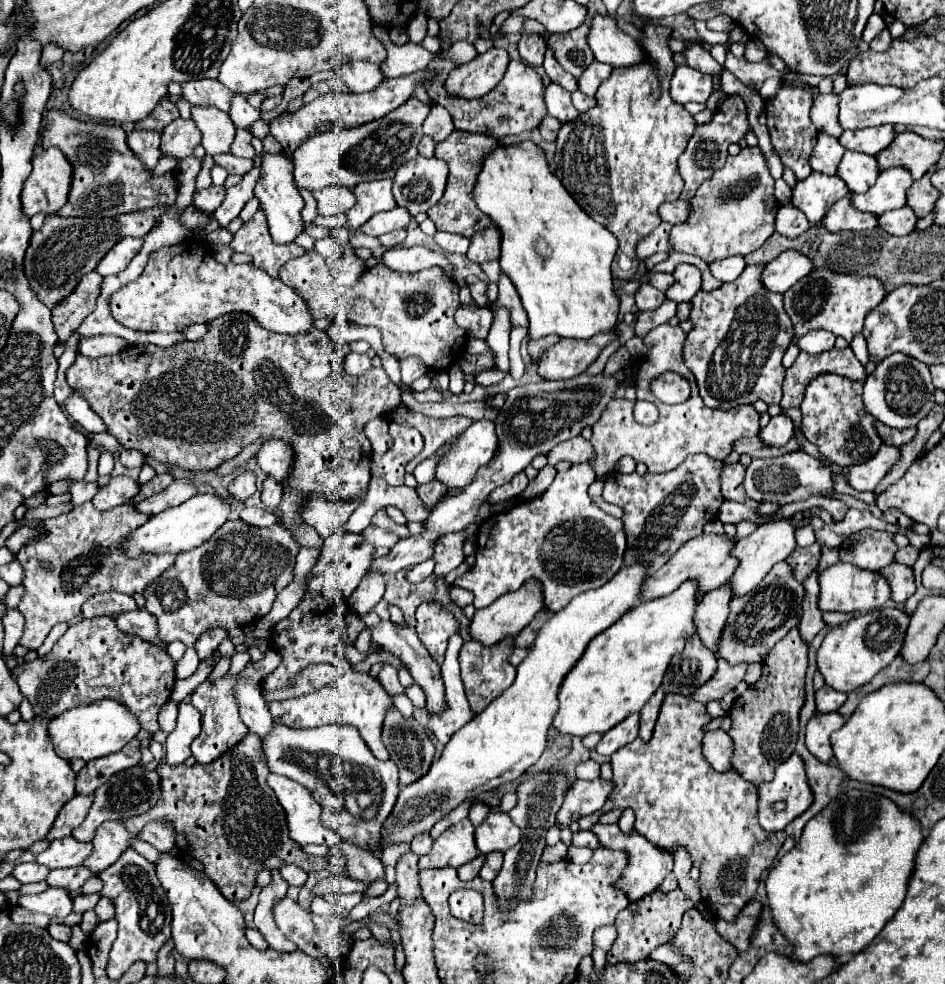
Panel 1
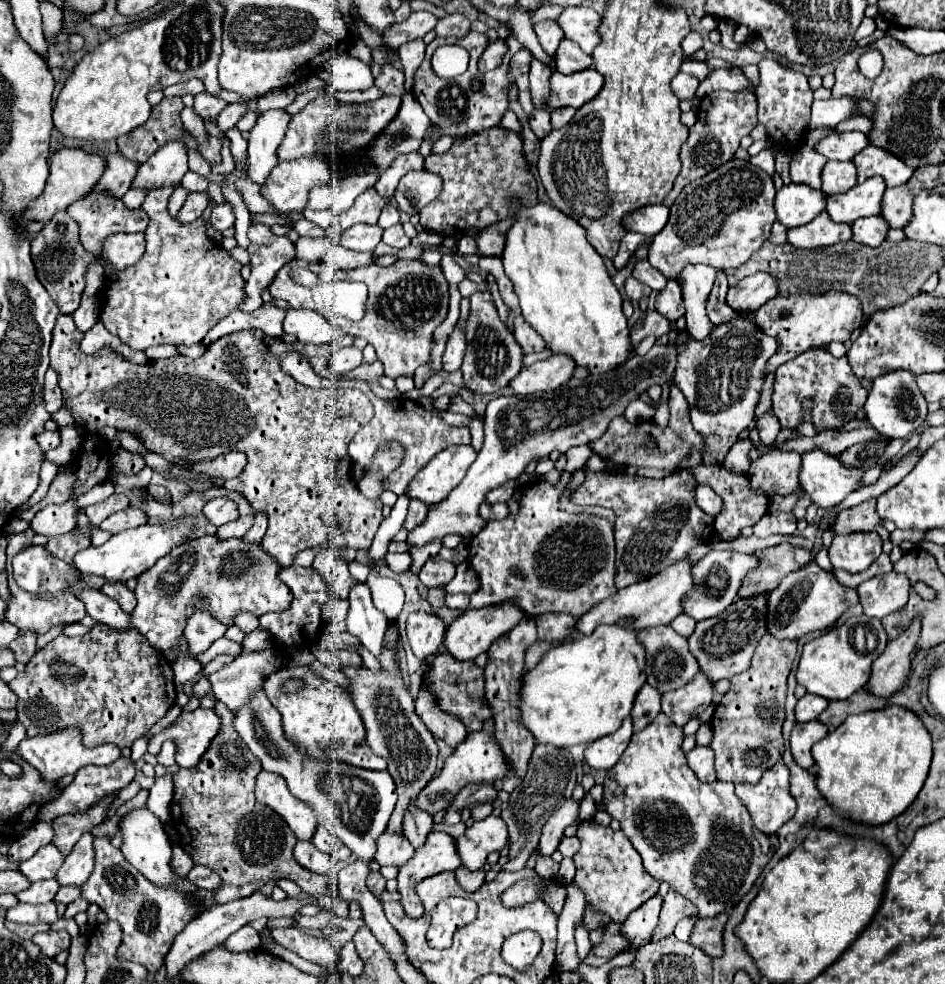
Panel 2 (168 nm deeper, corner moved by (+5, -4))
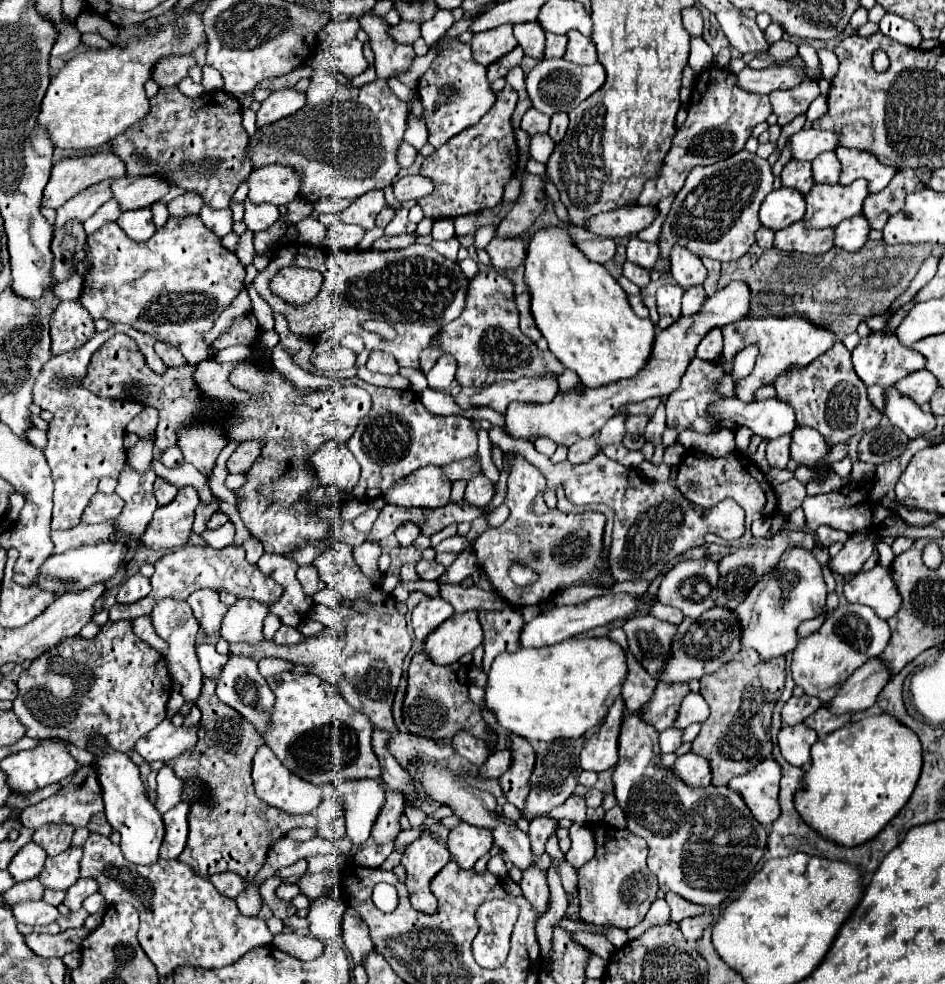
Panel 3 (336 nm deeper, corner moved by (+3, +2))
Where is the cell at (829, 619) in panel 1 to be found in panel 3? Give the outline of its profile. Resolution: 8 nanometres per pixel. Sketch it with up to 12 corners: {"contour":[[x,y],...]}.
{"contour":[[879,564],[847,582],[849,602],[895,616],[901,594]]}

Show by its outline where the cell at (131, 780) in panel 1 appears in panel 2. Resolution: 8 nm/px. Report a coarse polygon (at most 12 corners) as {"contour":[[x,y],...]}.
{"contour":[[113,798],[93,810],[53,820],[51,844],[67,856],[107,814]]}

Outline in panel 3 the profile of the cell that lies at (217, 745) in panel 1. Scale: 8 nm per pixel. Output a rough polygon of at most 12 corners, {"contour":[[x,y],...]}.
{"contour":[[169,718],[135,744],[147,762],[173,760],[197,744],[201,724]]}

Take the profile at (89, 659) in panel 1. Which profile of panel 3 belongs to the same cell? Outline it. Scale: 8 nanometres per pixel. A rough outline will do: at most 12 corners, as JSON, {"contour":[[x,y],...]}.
{"contour":[[109,620],[21,672],[29,738],[129,752],[165,720],[165,658]]}

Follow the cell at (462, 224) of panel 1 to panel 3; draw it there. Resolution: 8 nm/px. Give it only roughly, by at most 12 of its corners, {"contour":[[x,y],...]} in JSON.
{"contour":[[517,92],[425,158],[425,218],[493,208],[517,170]]}

